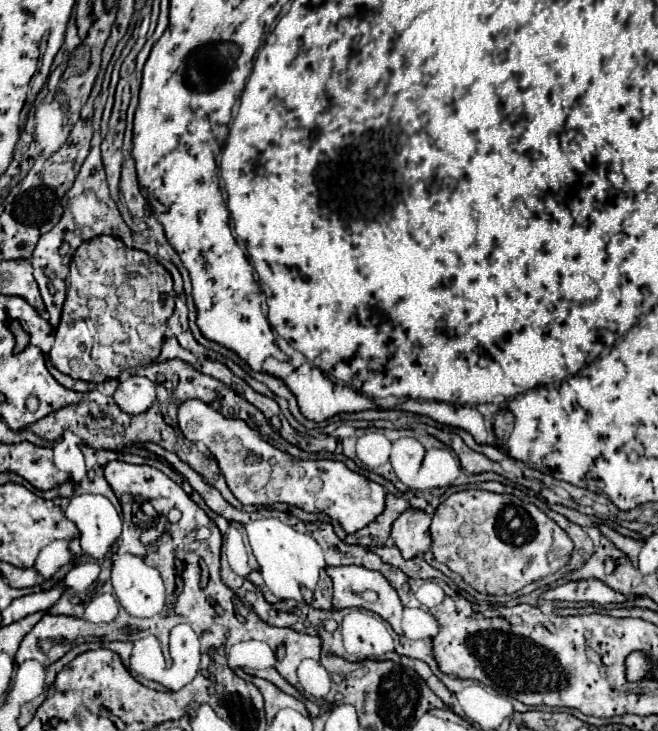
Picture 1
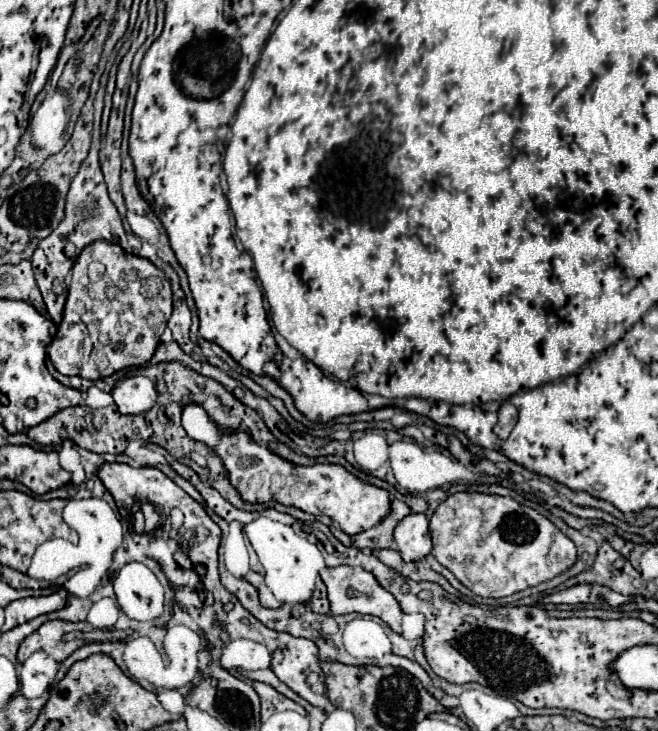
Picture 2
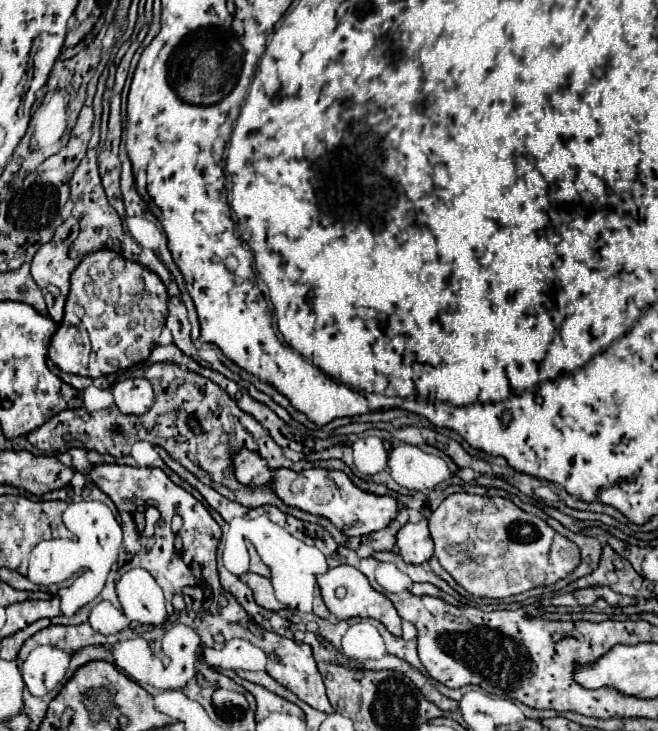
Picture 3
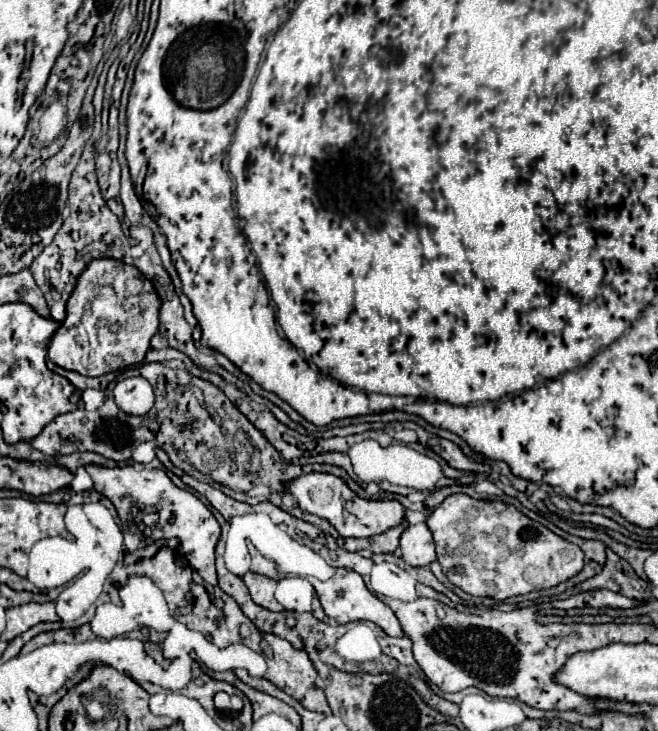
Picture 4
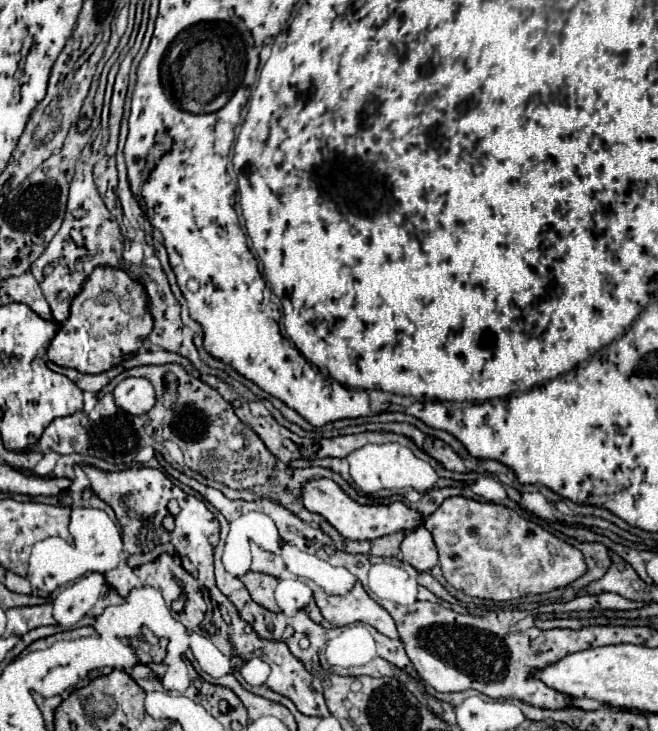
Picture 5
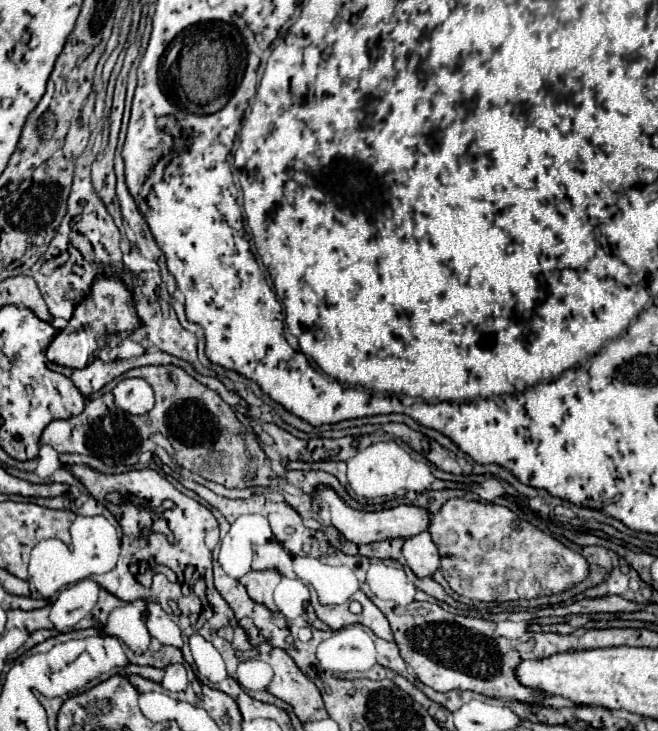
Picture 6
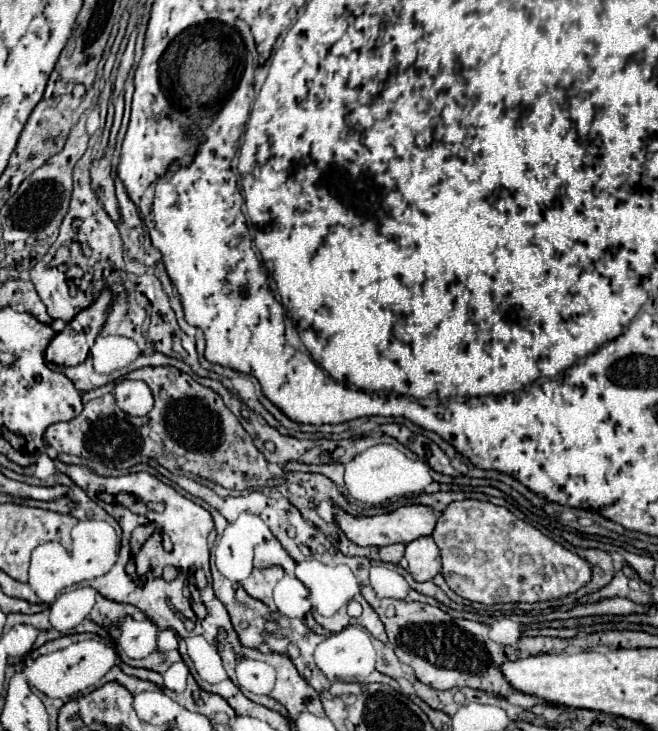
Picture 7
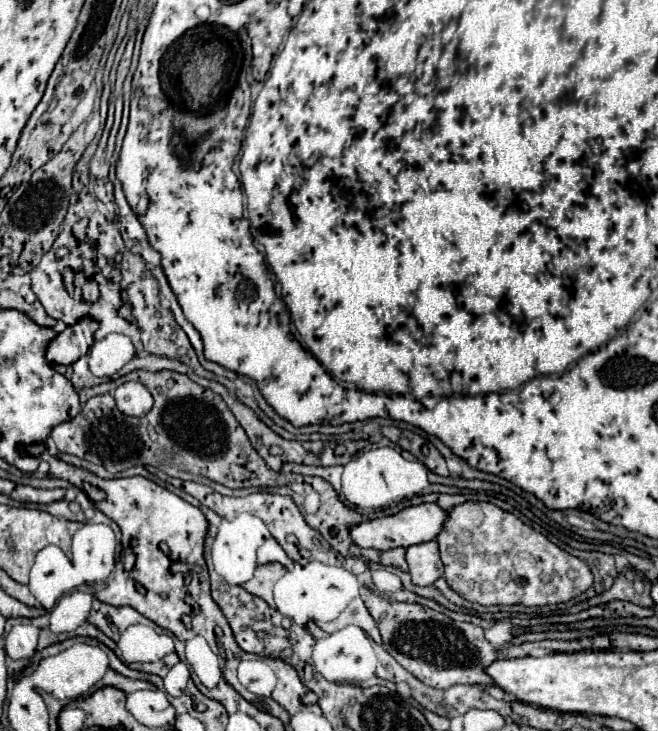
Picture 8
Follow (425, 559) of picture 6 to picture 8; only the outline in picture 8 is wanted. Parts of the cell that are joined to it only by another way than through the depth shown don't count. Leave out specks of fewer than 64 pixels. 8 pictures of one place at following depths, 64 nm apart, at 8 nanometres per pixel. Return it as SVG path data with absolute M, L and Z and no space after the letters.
M434 540L410 546L406 550L406 560L410 566L412 582L416 586L432 586L444 574L444 564Z

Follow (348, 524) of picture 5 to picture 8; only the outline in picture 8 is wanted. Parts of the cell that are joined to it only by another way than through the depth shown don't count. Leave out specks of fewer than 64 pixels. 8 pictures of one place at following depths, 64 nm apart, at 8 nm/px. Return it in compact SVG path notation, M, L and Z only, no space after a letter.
M418 504L418 506L404 508L396 516L376 518L376 520L352 526L350 528L350 536L360 548L376 548L380 552L392 550L392 548L398 548L398 546L408 548L408 546L414 546L414 544L422 544L422 542L434 540L440 534L446 518L448 518L448 512L442 510L438 504Z

